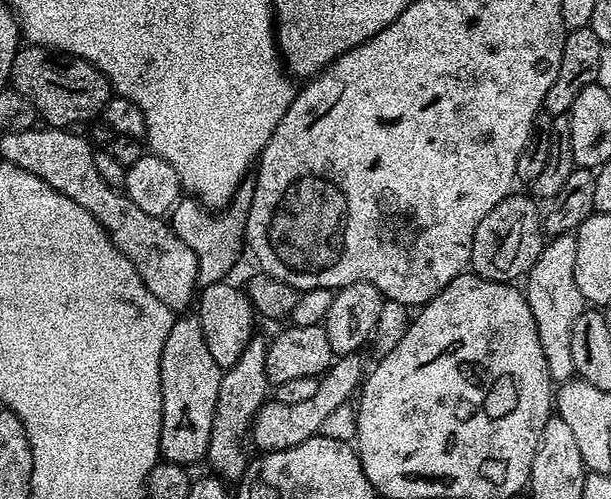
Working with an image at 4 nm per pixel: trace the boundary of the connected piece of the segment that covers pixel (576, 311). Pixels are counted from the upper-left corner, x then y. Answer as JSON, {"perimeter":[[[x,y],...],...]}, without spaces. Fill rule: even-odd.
{"perimeter":[[[576,234],[554,235],[542,246],[541,255],[535,265],[524,276],[523,294],[527,305],[531,305],[531,317],[539,329],[539,345],[543,345],[543,357],[547,357],[550,380],[560,385],[568,383],[575,375],[575,361],[571,361],[571,325],[575,317],[582,315],[587,304],[579,285],[575,285]]]}

